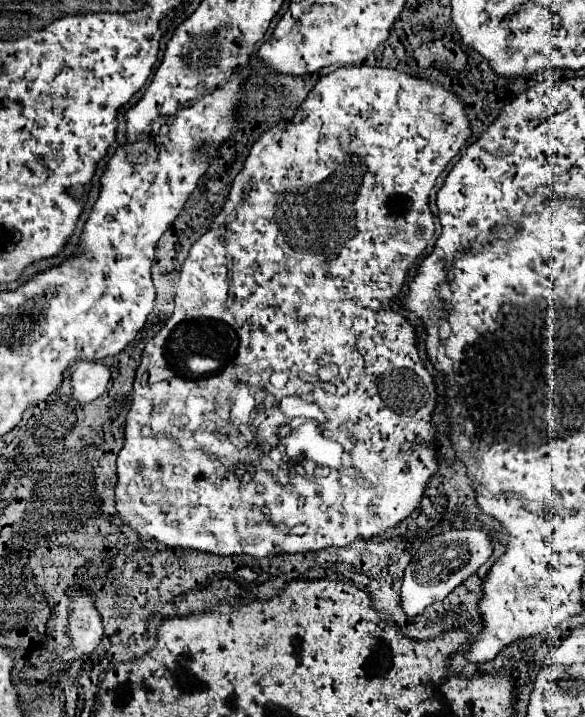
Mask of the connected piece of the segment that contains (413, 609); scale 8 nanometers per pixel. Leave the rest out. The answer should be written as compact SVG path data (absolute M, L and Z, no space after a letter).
M453 529L429 539L429 543L421 545L411 563L405 569L403 587L401 587L401 603L407 617L415 617L423 613L435 601L445 599L457 585L461 585L467 577L471 577L493 553L493 539L489 529Z

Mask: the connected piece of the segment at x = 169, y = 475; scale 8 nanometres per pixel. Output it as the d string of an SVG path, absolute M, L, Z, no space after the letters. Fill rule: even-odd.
M365 65L339 67L323 75L309 91L305 103L297 107L293 119L285 123L285 127L281 127L279 123L259 135L259 139L249 149L243 169L233 179L229 197L221 213L215 217L211 229L193 243L185 263L181 265L173 315L165 321L161 331L145 345L141 353L141 363L135 371L133 381L133 401L125 417L125 443L117 455L115 507L121 525L133 529L141 541L155 539L171 549L181 547L221 557L251 555L261 559L279 553L305 553L321 551L325 547L347 547L357 539L371 539L375 535L391 531L419 507L429 479L439 471L435 455L437 429L431 423L431 415L437 405L437 385L419 357L415 327L407 317L393 310L392 299L397 297L397 293L401 293L409 267L425 251L429 239L435 233L433 213L429 209L429 193L435 187L437 177L447 169L455 155L459 155L469 137L471 119L465 113L465 103L459 95L423 77L413 77L397 69ZM327 363L335 363L339 367L339 373L333 379L335 393L327 393L317 377L319 367ZM277 377L283 379L281 385L275 385ZM269 393L277 397L301 395L301 399L317 403L321 407L327 419L325 435L341 443L345 449L343 465L339 469L309 467L303 475L299 465L281 467L281 463L271 457L271 449L275 447L269 445L267 439L259 435L255 423L251 423L263 409L263 401Z

